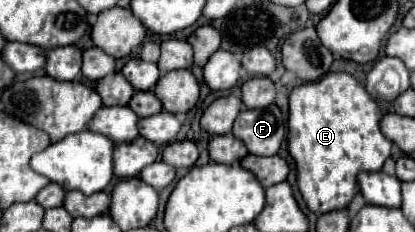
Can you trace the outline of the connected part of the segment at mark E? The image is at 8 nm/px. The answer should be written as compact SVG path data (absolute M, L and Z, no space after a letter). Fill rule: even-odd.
M328 73L328 75L322 77L322 81L318 79L318 81L312 81L312 83L302 83L302 85L298 85L298 87L292 89L292 93L290 93L290 117L288 117L288 135L290 135L288 137L288 151L290 151L290 155L296 161L296 167L298 167L298 187L300 187L300 193L302 193L302 197L304 197L304 201L306 201L306 205L308 205L310 211L322 215L322 213L328 213L328 211L346 207L354 199L354 195L360 191L358 181L356 181L358 173L360 171L380 171L382 169L382 165L390 157L390 149L392 149L392 141L386 139L382 135L382 131L380 131L382 115L384 113L380 111L378 103L368 95L366 87L356 77L352 77L350 73Z

